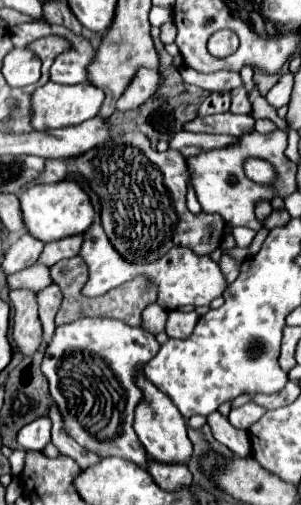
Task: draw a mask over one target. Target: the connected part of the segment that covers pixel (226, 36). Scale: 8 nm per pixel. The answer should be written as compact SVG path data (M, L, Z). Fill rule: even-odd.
M218 30L208 40L208 50L216 58L226 58L226 56L234 54L236 48L238 48L238 38L230 30Z

